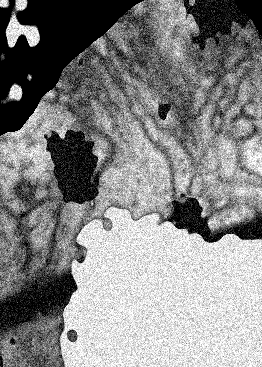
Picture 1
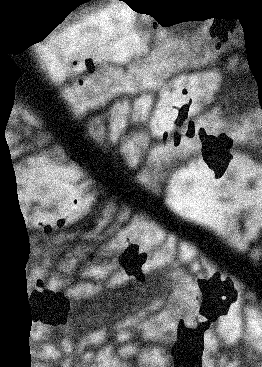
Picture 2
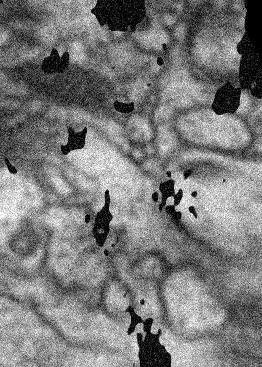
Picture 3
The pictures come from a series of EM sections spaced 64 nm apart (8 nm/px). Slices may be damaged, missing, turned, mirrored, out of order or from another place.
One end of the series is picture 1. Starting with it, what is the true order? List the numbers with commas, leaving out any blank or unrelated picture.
1, 3, 2

